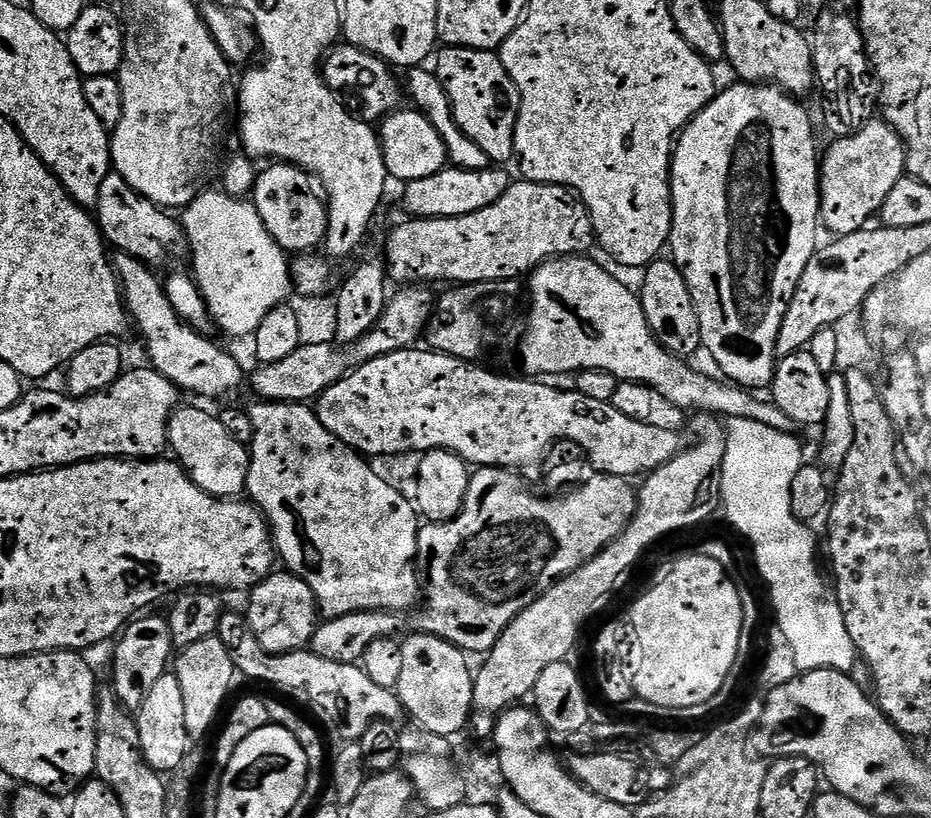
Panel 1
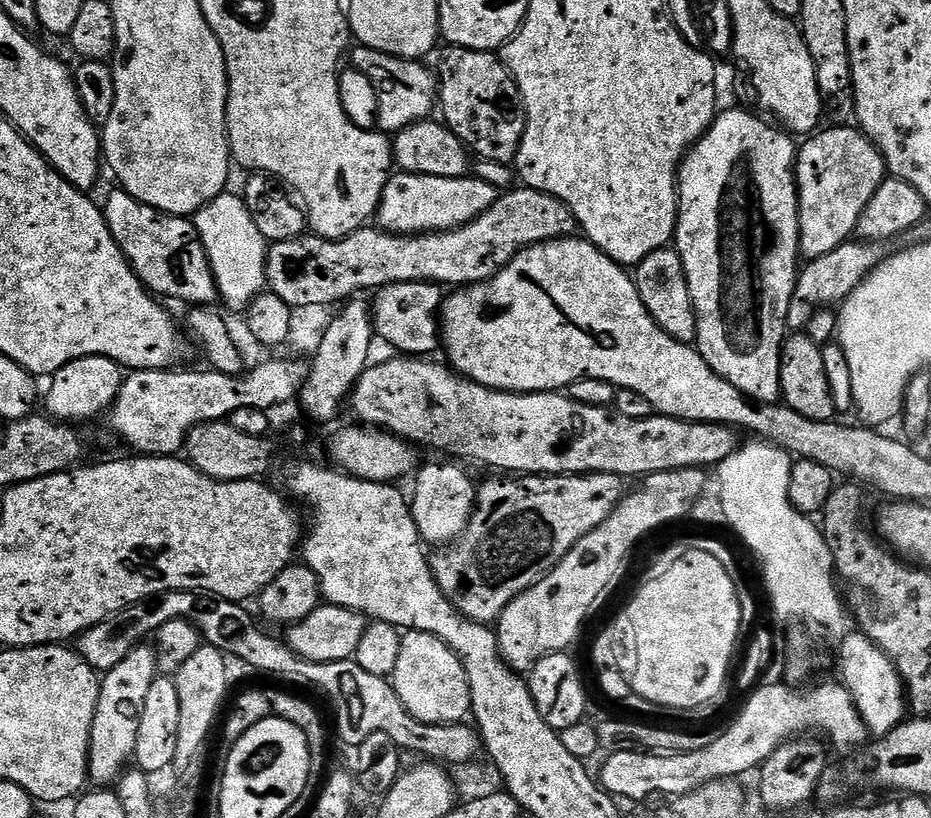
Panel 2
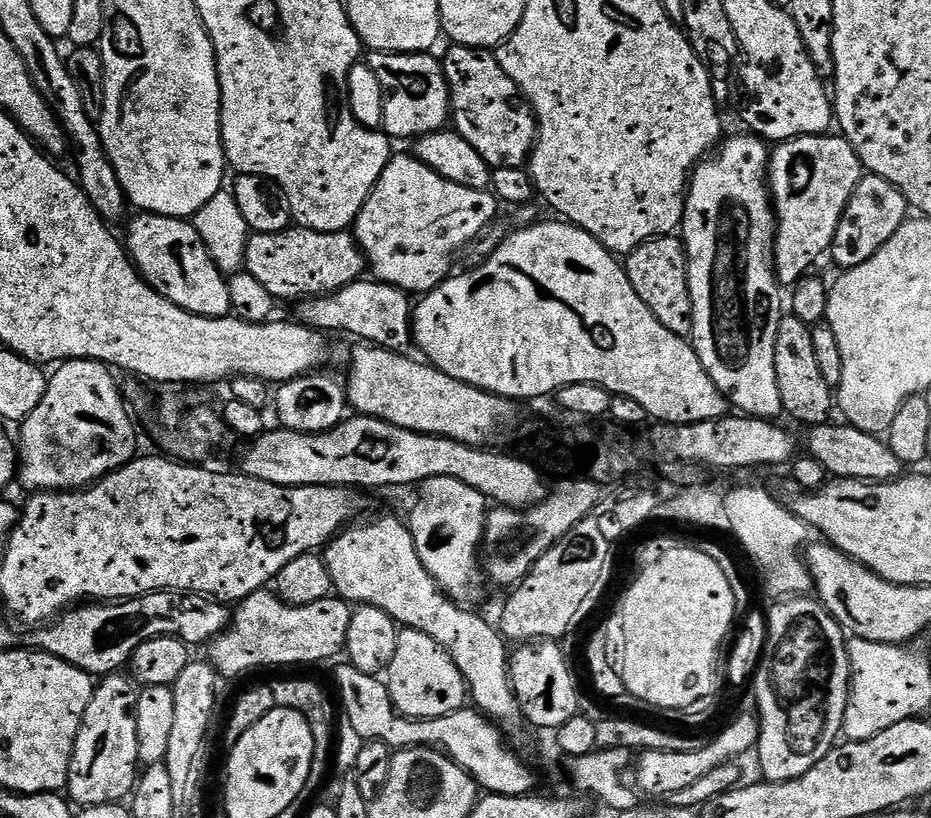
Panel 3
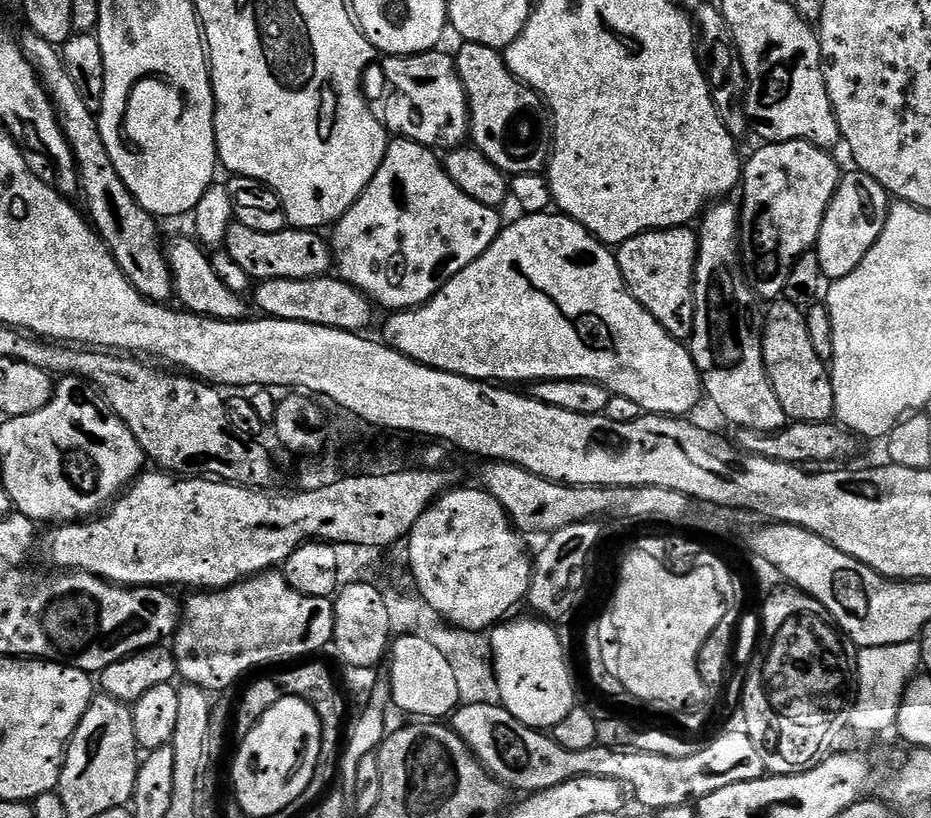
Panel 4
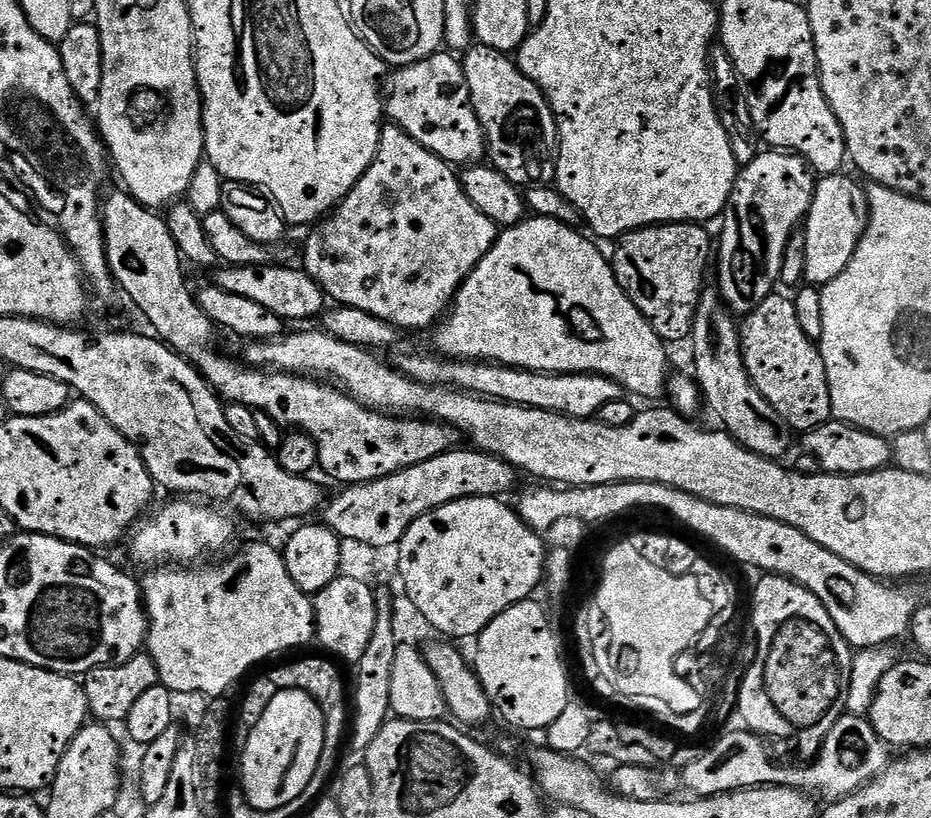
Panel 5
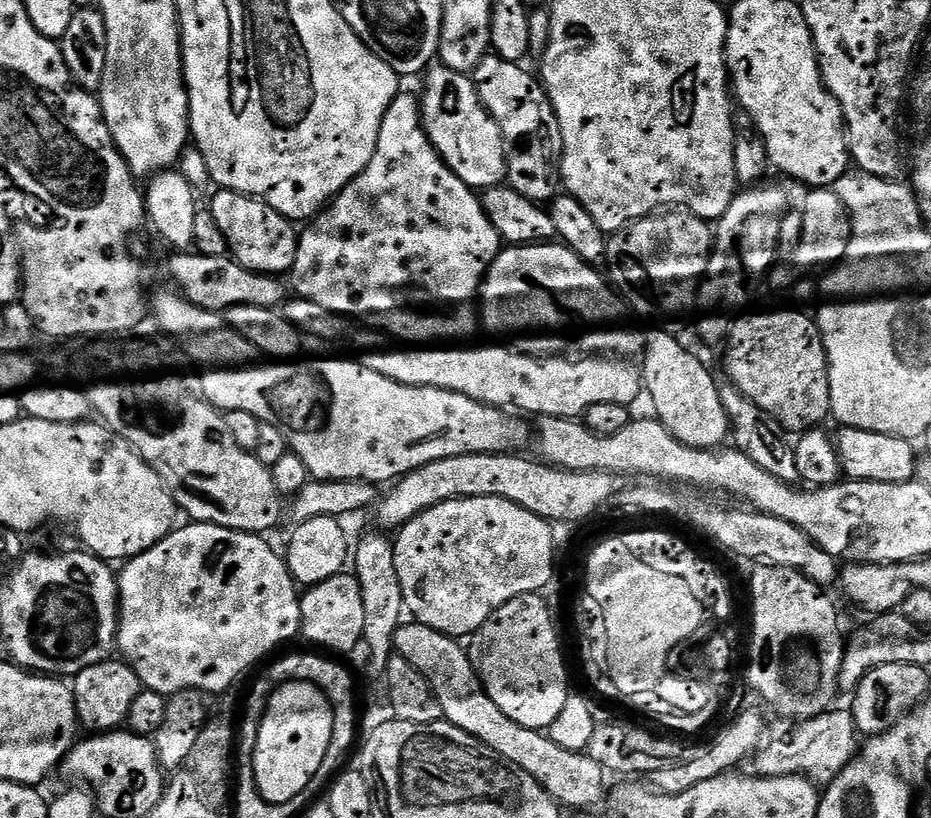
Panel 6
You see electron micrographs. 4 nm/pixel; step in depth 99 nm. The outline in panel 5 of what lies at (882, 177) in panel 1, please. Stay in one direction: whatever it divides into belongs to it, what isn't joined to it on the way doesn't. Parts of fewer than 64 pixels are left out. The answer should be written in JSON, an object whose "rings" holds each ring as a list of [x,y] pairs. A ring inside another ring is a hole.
{"rings":[[[783,150],[761,151],[754,158],[754,162],[743,165],[737,171],[728,205],[722,213],[724,225],[720,228],[718,255],[714,260],[714,272],[716,268],[716,276],[720,279],[720,299],[733,313],[753,312],[767,296],[777,291],[782,270],[782,254],[786,254],[786,242],[790,242],[793,234],[803,225],[812,205],[817,183],[817,177],[801,156]]]}

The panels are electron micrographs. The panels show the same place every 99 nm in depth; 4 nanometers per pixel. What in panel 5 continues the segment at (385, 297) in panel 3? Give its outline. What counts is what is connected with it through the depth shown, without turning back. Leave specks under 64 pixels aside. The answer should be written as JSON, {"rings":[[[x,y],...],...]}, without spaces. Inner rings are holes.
{"rings":[[[279,262],[263,264],[257,268],[224,266],[215,273],[217,276],[214,284],[226,290],[226,294],[238,294],[238,298],[250,298],[250,302],[258,302],[258,306],[278,314],[278,318],[285,322],[312,320],[316,315],[317,319],[326,308],[324,291],[309,278],[307,272],[296,268],[283,268]]]}

